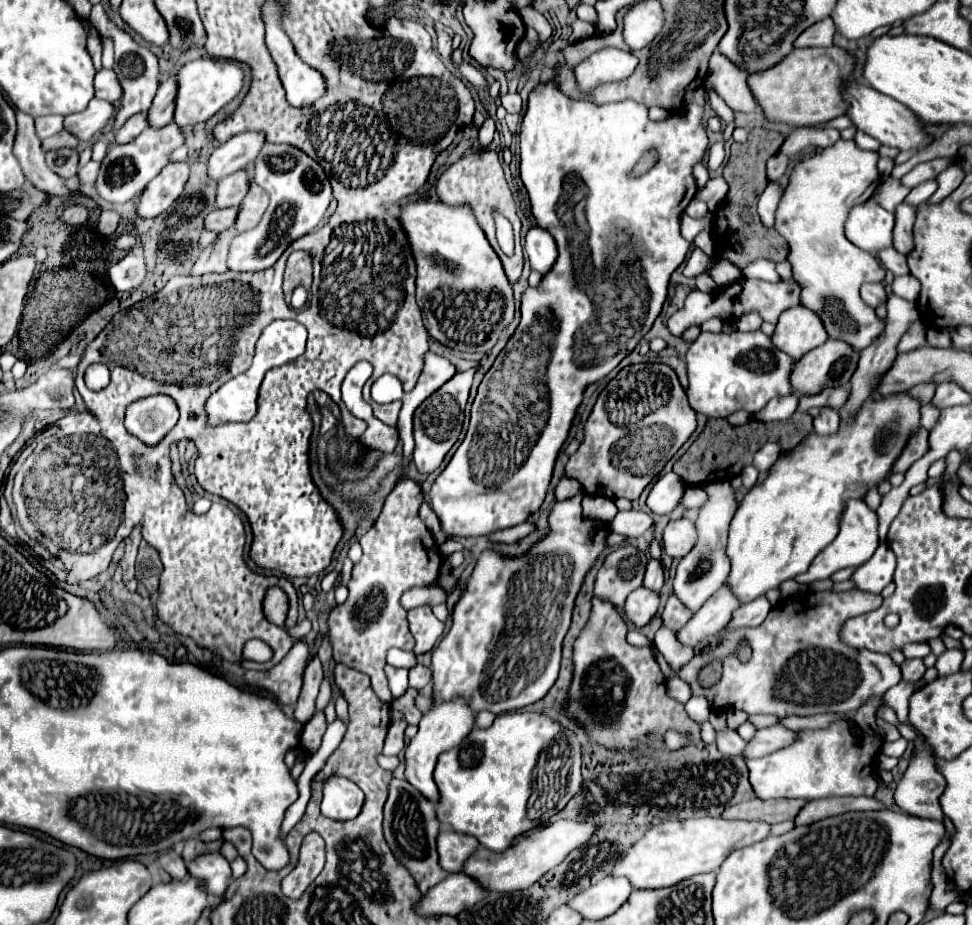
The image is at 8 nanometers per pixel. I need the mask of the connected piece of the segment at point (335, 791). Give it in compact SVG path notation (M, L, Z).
M331 776L323 786L321 812L333 820L351 820L361 812L363 792L357 784L341 776Z

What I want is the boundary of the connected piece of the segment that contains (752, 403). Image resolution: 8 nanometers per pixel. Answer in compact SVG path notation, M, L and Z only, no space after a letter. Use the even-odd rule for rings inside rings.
M701 332L687 354L687 398L689 406L707 418L727 418L733 412L759 412L771 398L795 394L789 382L793 360L773 348L769 336L755 332Z

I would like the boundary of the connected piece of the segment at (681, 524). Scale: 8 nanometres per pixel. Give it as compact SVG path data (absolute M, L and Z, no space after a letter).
M681 518L681 520L673 520L665 526L663 538L661 538L661 548L667 556L683 558L691 550L691 544L695 544L695 526L691 520Z

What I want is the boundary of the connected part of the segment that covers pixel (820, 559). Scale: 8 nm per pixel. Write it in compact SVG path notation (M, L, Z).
M849 500L847 508L841 516L841 530L839 530L837 538L815 556L815 560L811 562L807 572L795 576L795 582L811 584L815 580L829 578L833 572L837 572L841 568L849 568L849 566L857 568L873 556L877 546L879 546L879 542L877 542L877 514L873 510L869 510L869 506L863 500Z

